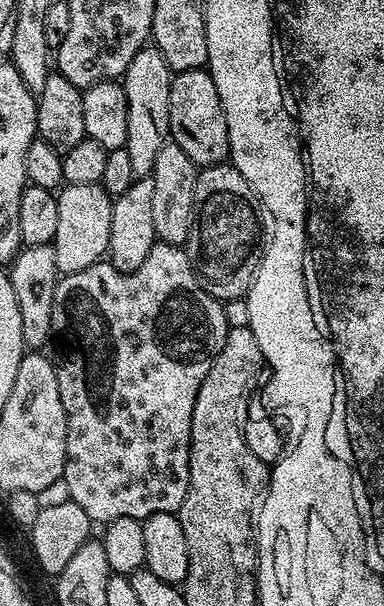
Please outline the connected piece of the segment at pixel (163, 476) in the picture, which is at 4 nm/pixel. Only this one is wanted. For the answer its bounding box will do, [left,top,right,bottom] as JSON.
[47,243,229,525]

